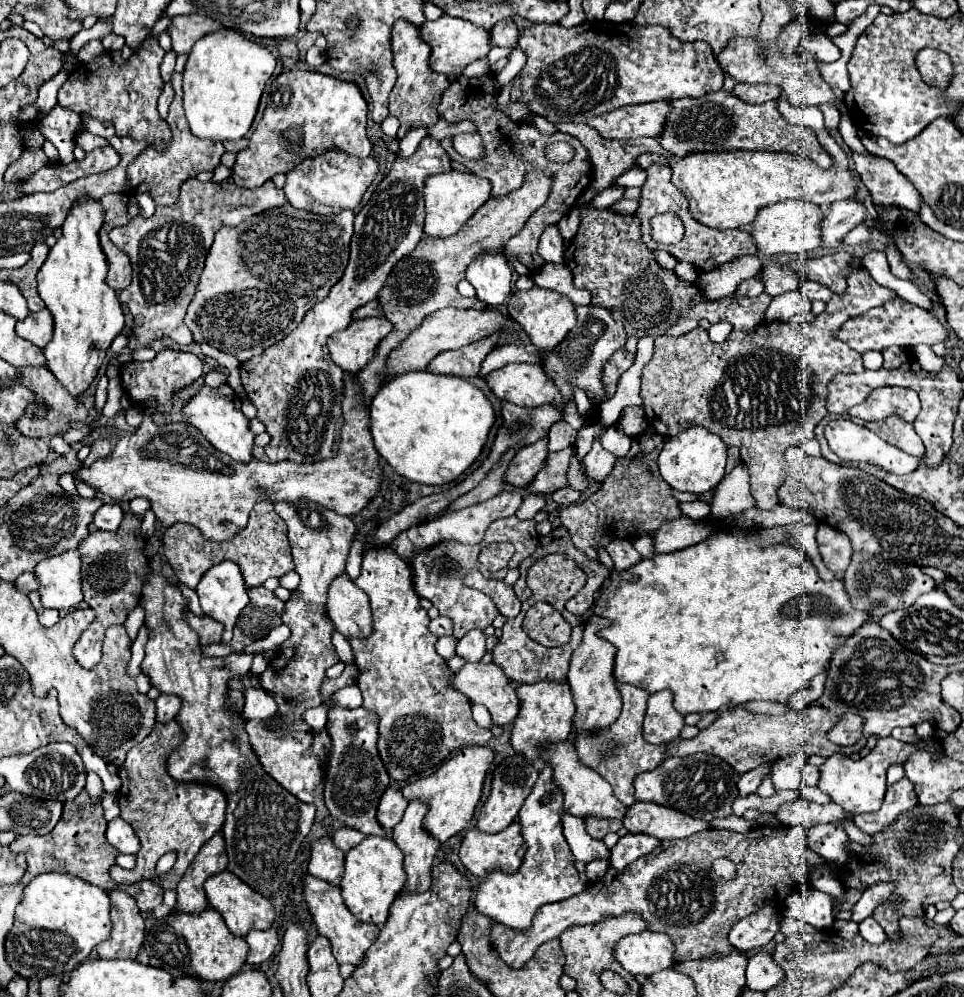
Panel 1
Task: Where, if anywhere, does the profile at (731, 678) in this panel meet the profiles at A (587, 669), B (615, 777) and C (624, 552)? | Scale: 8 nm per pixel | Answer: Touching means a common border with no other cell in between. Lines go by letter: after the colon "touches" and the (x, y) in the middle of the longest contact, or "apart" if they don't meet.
A: touches (615, 652)
B: touches (636, 686)
C: touches (630, 567)

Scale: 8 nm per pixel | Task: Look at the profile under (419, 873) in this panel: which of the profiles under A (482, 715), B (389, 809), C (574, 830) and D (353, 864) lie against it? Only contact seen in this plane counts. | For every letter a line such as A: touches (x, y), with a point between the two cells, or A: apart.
A: apart
B: touches (402, 815)
C: apart
D: touches (403, 861)

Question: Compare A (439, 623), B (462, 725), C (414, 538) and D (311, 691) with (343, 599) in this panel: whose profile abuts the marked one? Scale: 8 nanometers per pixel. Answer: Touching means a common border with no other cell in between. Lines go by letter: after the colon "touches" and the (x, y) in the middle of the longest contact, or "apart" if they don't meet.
A: apart
B: touches (371, 612)
C: apart
D: touches (326, 602)

